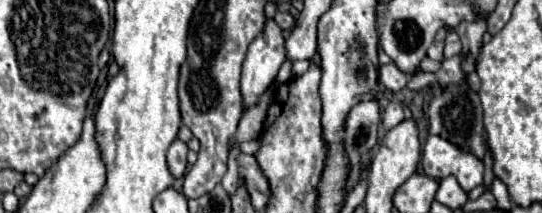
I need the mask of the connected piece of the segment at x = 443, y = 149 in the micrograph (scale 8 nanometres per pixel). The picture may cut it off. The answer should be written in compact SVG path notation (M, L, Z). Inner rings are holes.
M439 136L427 138L421 164L429 178L441 180L447 176L455 176L465 192L483 184L483 162L469 152L465 154Z

